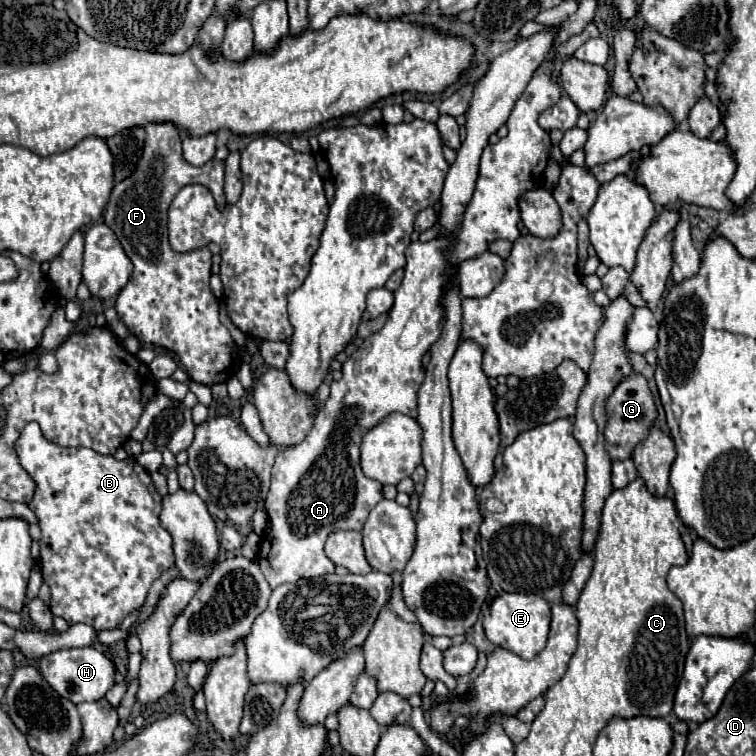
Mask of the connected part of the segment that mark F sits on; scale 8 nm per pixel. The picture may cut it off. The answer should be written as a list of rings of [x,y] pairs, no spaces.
[[[149,123],[145,133],[145,149],[135,173],[113,187],[103,215],[105,225],[117,235],[135,267],[129,283],[115,301],[115,309],[141,343],[171,349],[193,381],[203,385],[225,383],[235,377],[241,359],[239,347],[219,321],[219,305],[209,289],[211,251],[197,249],[191,253],[175,253],[167,241],[167,209],[181,187],[191,183],[205,185],[217,205],[223,207],[225,165],[215,159],[203,167],[189,165],[181,153],[181,133],[171,123]]]

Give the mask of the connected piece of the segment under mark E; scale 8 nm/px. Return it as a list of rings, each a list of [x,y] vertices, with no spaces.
[[[501,593],[491,605],[491,619],[485,627],[485,635],[491,643],[505,647],[523,659],[535,657],[547,643],[551,623],[551,603],[537,595],[525,593]]]

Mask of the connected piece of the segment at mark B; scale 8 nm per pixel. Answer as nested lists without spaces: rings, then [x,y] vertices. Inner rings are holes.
[[[27,423],[25,429],[21,431],[17,443],[15,443],[15,455],[21,463],[21,467],[29,473],[29,477],[35,481],[35,493],[33,499],[29,503],[29,509],[37,515],[39,519],[39,527],[41,527],[41,575],[43,581],[49,585],[51,589],[51,603],[49,609],[55,617],[63,617],[69,625],[75,623],[87,623],[95,629],[117,629],[121,625],[121,621],[137,607],[143,607],[149,587],[155,579],[161,577],[163,571],[167,571],[173,565],[173,549],[171,549],[171,535],[159,525],[159,513],[161,513],[161,495],[157,493],[151,475],[133,459],[127,457],[125,461],[117,461],[113,455],[101,455],[93,449],[87,447],[61,447],[55,445],[53,441],[47,441],[39,429],[37,423]]]

